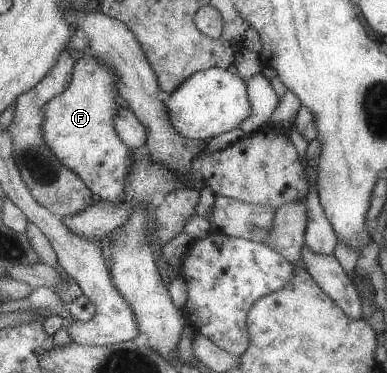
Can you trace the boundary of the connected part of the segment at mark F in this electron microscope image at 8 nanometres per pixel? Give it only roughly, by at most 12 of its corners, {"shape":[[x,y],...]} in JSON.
{"shape":[[86,53],[44,106],[44,138],[102,201],[122,202],[132,148],[120,76]]}

